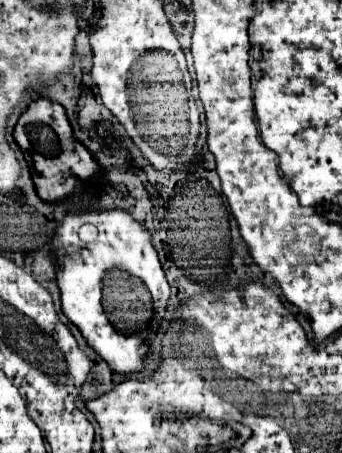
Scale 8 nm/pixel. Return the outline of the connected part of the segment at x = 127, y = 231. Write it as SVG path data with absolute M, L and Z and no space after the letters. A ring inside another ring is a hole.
M120 208L87 209L83 210L82 214L68 212L56 228L52 246L54 246L52 250L58 250L58 248L64 250L62 256L58 260L54 258L52 262L56 266L56 282L60 288L62 312L66 314L66 318L80 328L88 344L108 362L108 366L114 372L124 374L124 376L140 372L140 368L144 366L142 360L146 358L150 350L148 338L150 334L158 330L158 324L166 312L166 302L170 296L170 286L160 266L160 260L158 260L148 228L136 218L132 218L130 212L120 210ZM84 224L98 228L98 236L94 242L83 242L78 236L78 230Z

